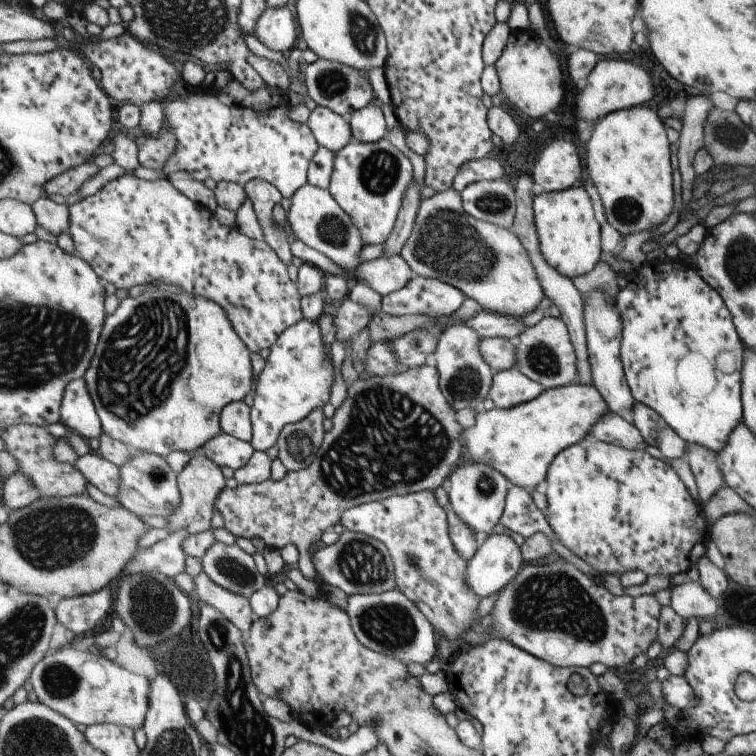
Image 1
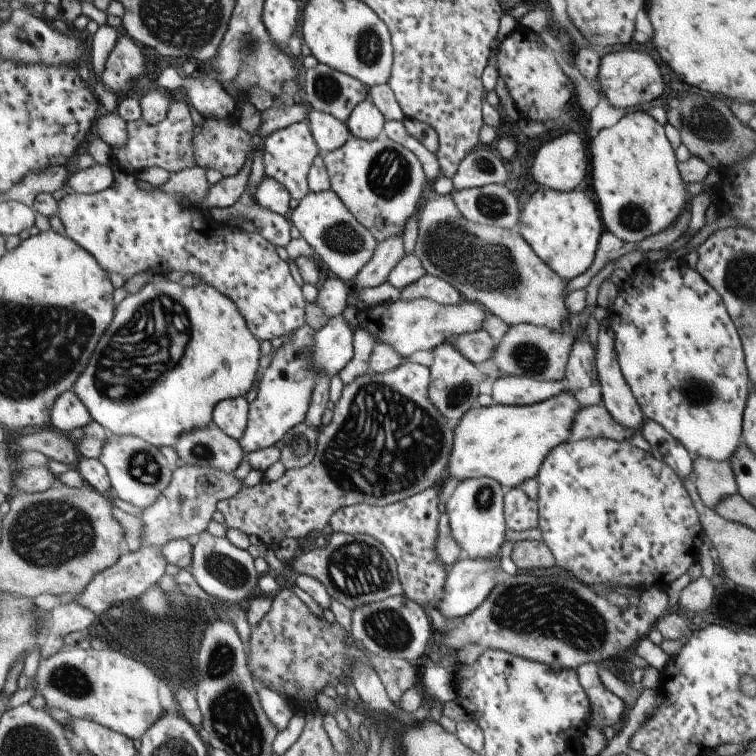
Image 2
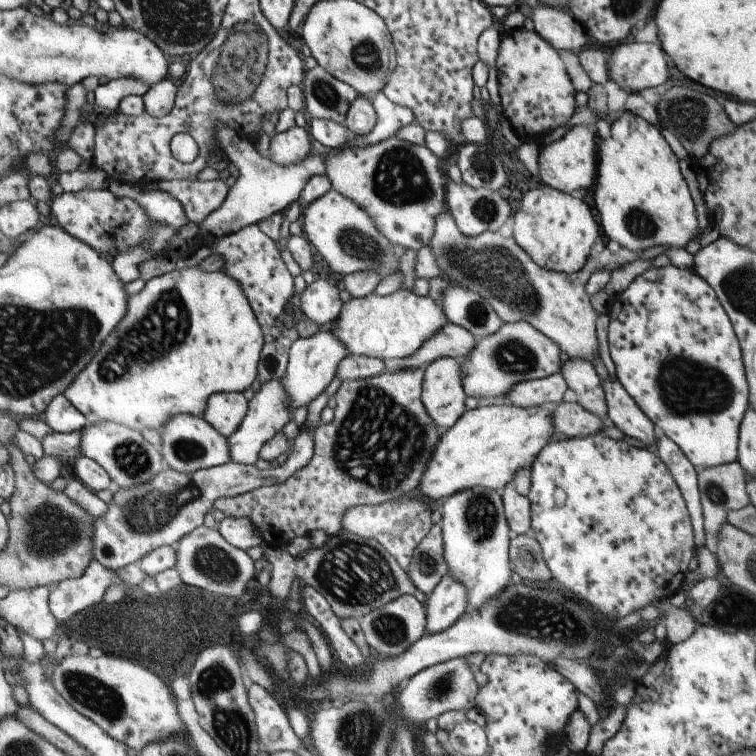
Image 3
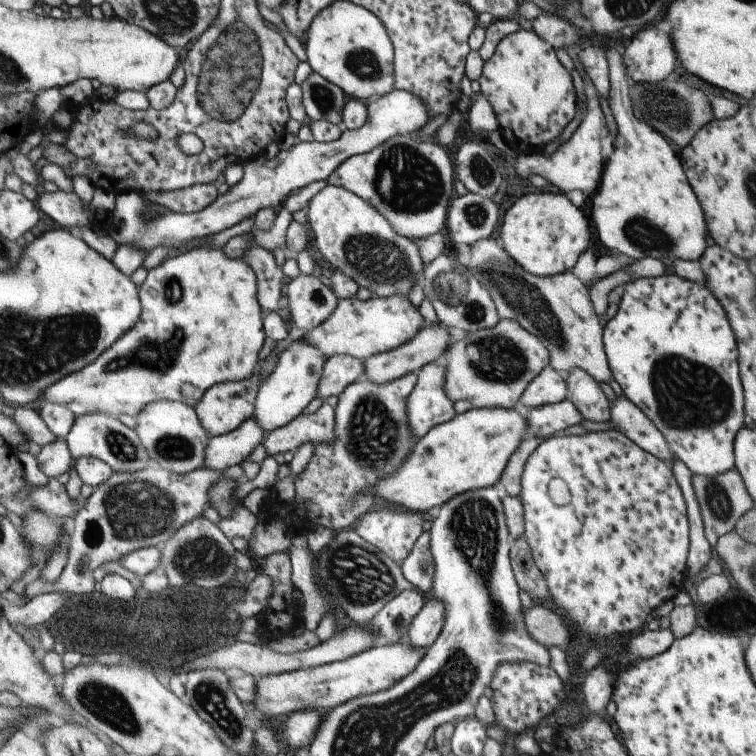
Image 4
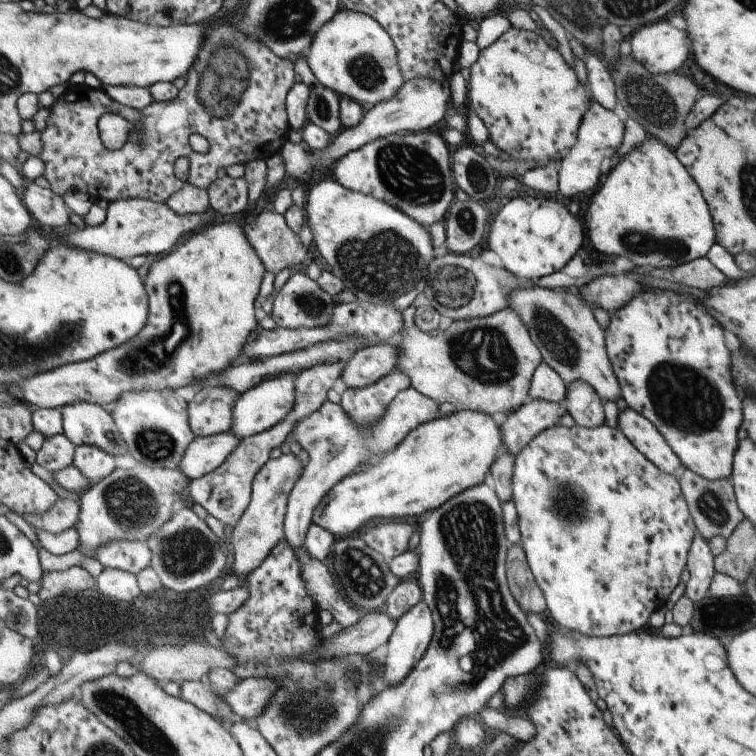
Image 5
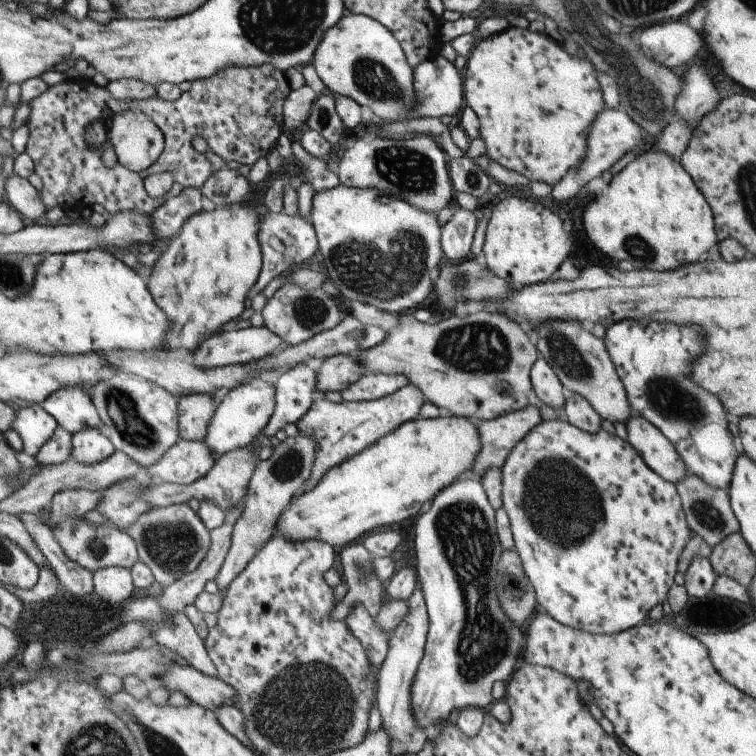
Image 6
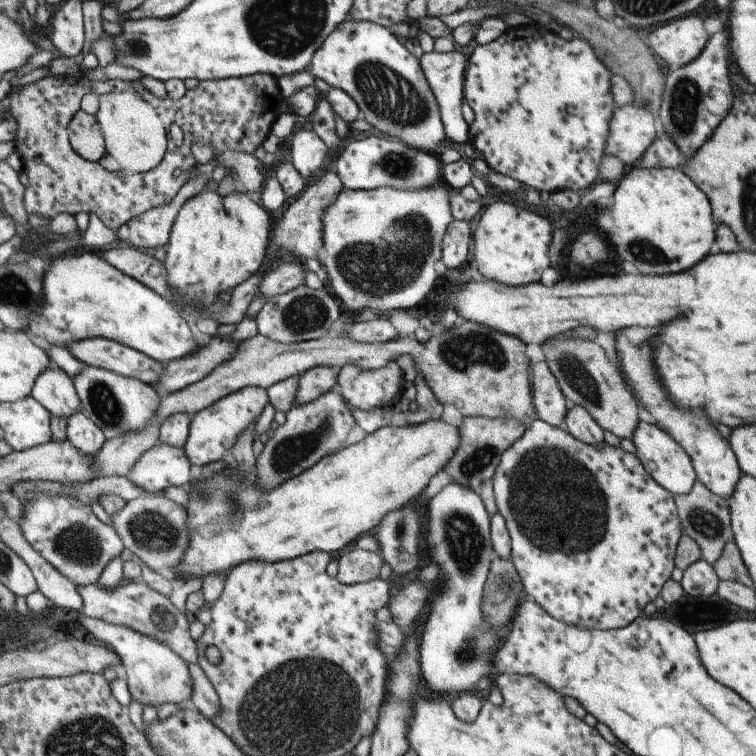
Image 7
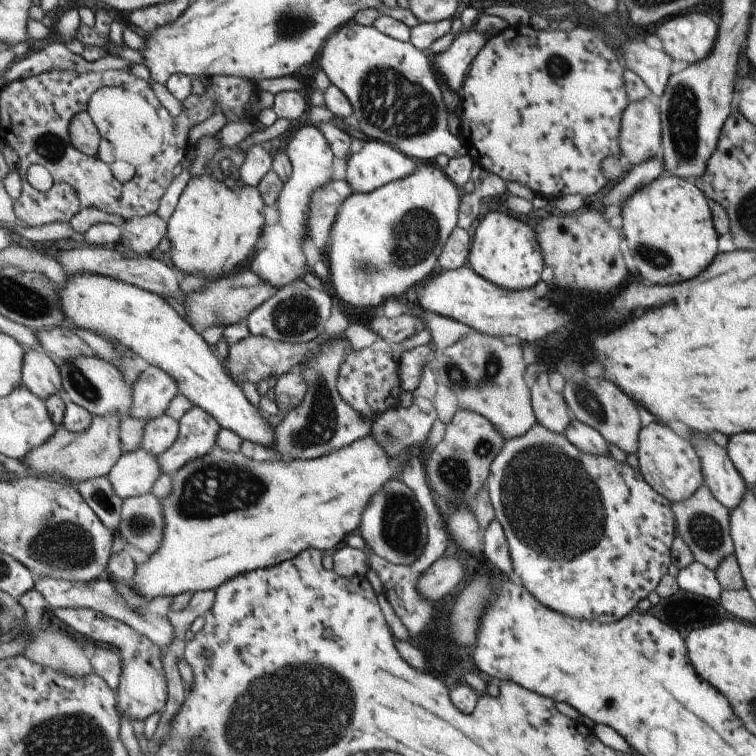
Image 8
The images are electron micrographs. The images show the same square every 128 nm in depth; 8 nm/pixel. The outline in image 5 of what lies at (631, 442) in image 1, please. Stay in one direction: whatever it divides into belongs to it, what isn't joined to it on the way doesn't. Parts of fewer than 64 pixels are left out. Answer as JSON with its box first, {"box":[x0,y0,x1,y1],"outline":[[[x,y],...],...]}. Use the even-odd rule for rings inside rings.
{"box":[501,399,569,456],"outline":[[[535,399],[521,406],[501,424],[504,452],[509,450],[513,456],[519,455],[519,452],[527,448],[527,444],[543,430],[551,426],[560,426],[559,422],[565,414],[569,414],[565,401],[553,403],[544,399]]]}

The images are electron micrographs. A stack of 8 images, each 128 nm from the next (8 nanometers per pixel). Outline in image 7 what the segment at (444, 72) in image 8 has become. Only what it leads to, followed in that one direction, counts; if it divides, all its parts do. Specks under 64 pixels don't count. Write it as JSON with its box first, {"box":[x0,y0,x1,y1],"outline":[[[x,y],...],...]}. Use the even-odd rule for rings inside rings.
{"box":[420,50,471,143],"outline":[[[437,50],[425,53],[420,61],[427,80],[430,82],[431,88],[434,90],[435,98],[439,103],[446,133],[455,142],[469,143],[471,131],[468,122],[465,120],[462,109],[465,101],[464,82],[468,69],[468,50],[459,54],[459,52],[451,51],[450,53],[440,53]]]}

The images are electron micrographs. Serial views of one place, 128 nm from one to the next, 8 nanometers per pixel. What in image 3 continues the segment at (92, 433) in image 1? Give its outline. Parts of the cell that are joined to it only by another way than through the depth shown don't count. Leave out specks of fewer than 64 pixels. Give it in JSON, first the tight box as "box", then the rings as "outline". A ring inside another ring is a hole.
{"box":[45,393,89,433],"outline":[[[62,393],[45,410],[45,423],[57,433],[81,431],[89,425],[89,420]]]}

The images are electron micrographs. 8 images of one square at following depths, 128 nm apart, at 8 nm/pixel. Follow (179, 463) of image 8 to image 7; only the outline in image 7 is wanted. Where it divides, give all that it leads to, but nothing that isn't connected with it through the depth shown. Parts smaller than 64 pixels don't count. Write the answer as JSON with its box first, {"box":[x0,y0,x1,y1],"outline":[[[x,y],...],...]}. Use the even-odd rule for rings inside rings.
{"box":[183,386,269,469],"outline":[[[245,386],[194,415],[190,426],[190,437],[183,447],[192,460],[192,466],[199,469],[229,456],[229,451],[237,444],[239,437],[257,422],[257,418],[263,414],[265,406],[269,403],[266,388]]]}

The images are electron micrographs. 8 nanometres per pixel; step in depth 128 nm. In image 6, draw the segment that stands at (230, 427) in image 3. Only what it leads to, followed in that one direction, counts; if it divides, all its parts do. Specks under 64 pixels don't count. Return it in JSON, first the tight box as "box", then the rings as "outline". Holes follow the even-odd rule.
{"box":[178,393,222,441],"outline":[[[199,393],[178,399],[182,438],[188,441],[203,441],[208,435],[209,425],[222,401],[222,395]]]}

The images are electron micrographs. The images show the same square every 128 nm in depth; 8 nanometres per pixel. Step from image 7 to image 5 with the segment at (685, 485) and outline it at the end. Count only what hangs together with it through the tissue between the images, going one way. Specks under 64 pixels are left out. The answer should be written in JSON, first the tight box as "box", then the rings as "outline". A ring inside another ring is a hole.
{"box":[618,407,682,475],"outline":[[[626,407],[619,412],[618,428],[639,454],[643,454],[665,474],[676,475],[682,469],[682,463],[674,454],[673,448],[662,438],[661,432],[654,427],[654,424],[642,415]]]}

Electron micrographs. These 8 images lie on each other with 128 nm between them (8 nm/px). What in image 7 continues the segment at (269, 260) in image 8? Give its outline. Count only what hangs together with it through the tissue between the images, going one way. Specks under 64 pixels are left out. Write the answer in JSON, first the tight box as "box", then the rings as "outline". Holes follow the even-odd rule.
{"box":[290,129,330,180],"outline":[[[300,129],[292,134],[290,155],[295,168],[305,180],[320,175],[323,164],[327,163],[330,147],[314,130]]]}

